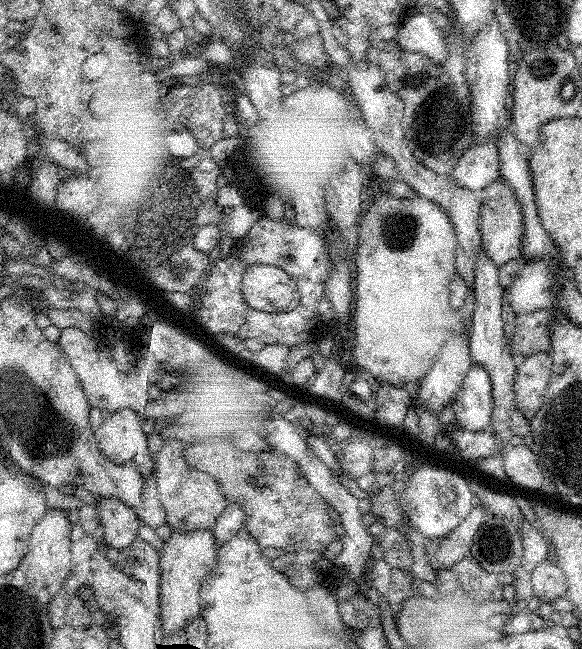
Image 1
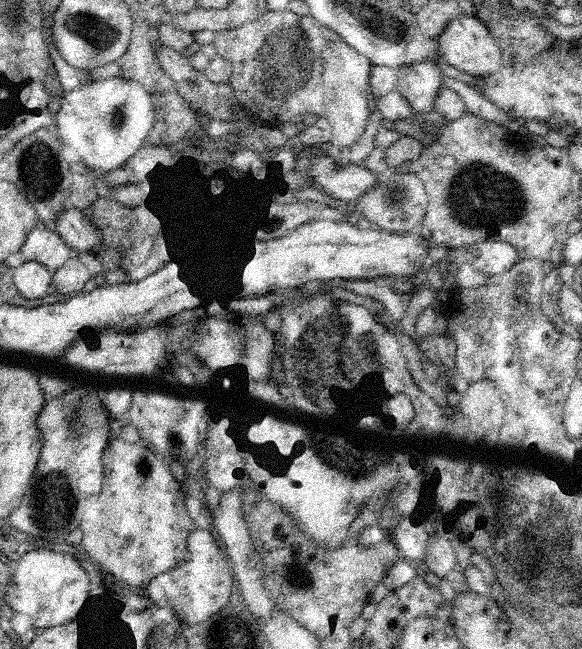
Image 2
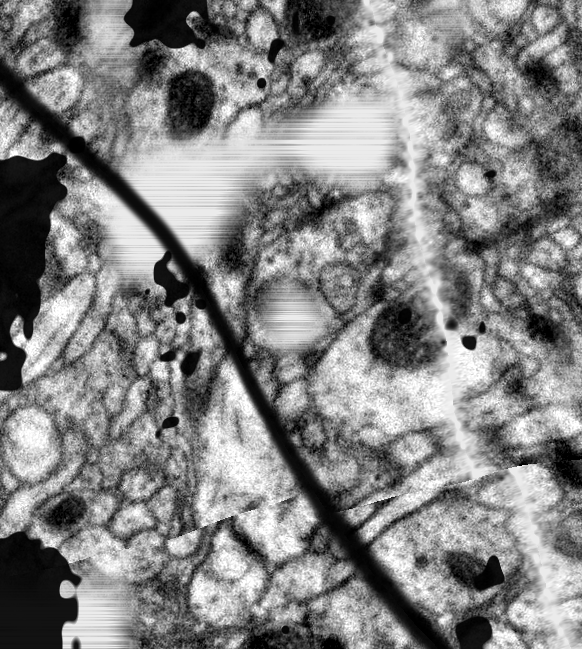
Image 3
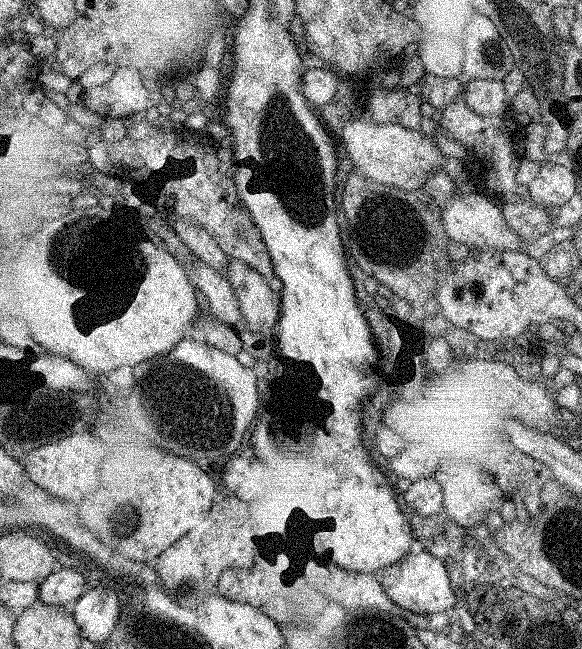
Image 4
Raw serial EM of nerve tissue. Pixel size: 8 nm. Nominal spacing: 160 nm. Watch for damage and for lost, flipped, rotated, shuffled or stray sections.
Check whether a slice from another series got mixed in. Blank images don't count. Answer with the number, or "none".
none

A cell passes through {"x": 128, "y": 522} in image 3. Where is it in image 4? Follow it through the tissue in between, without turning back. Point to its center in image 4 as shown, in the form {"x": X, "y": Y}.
{"x": 418, "y": 462}

